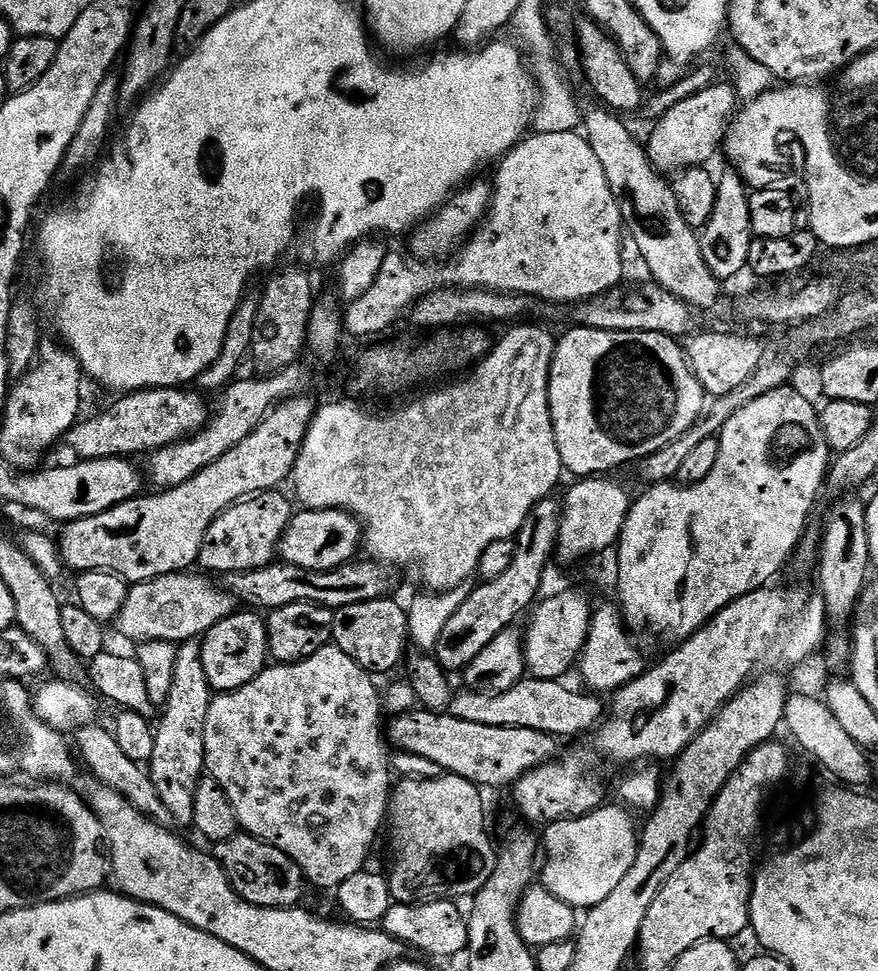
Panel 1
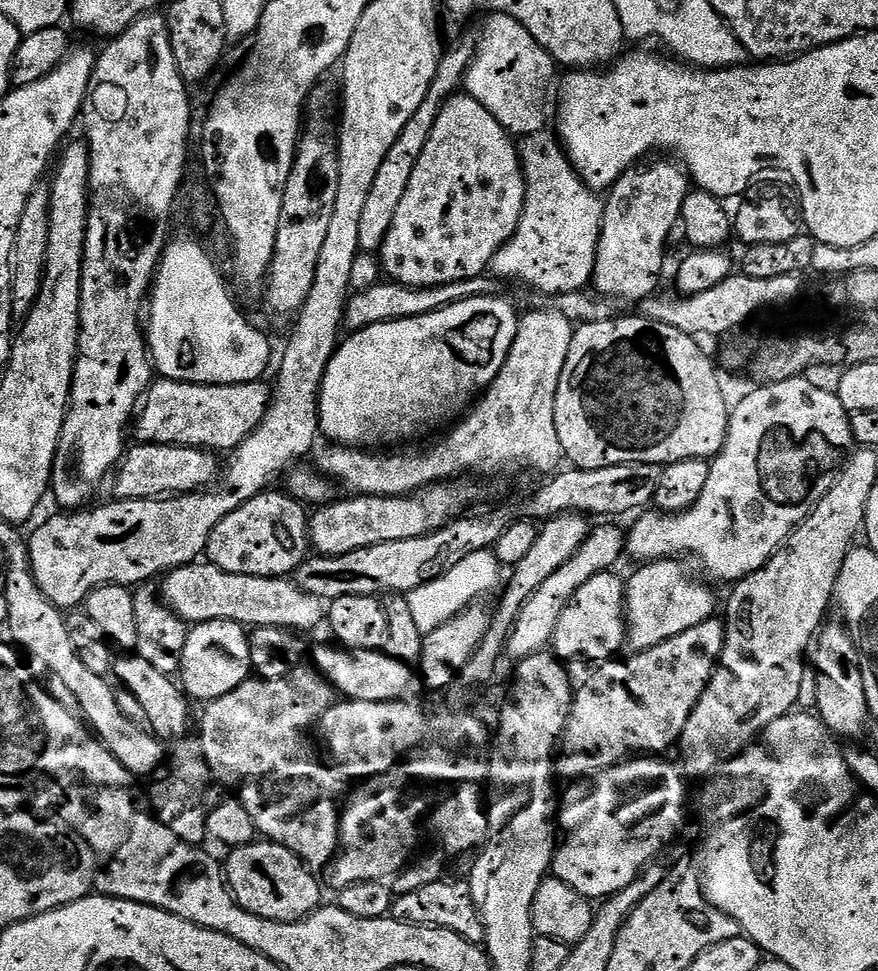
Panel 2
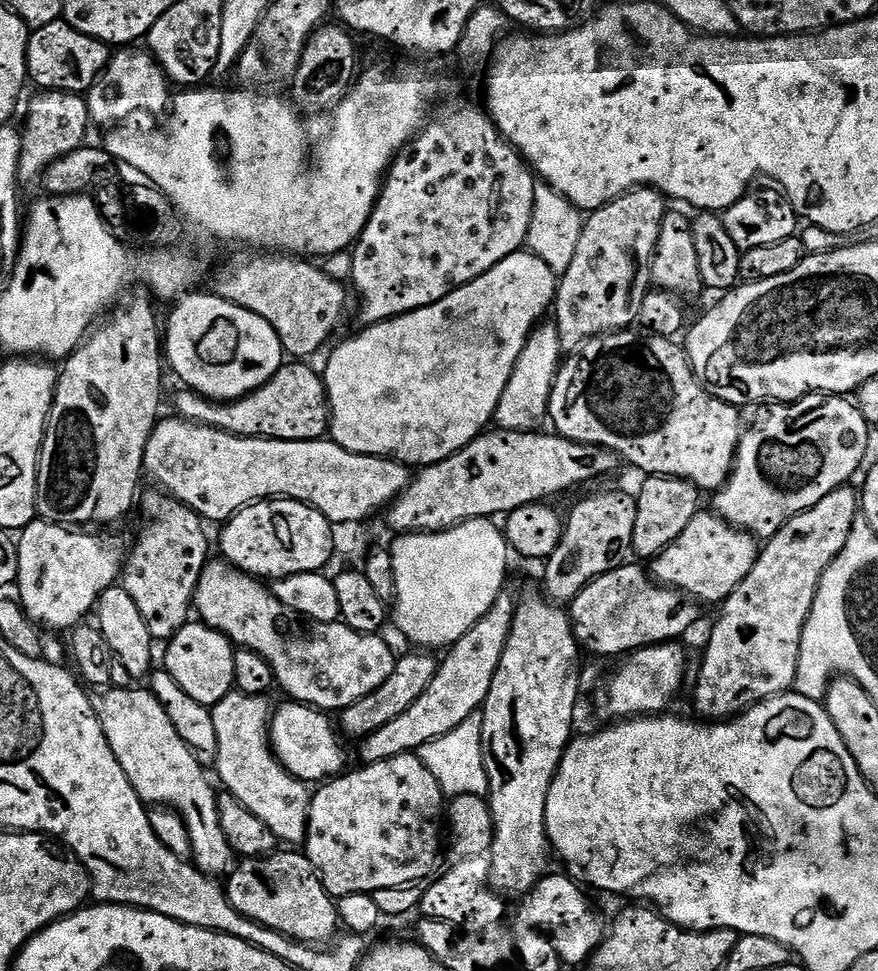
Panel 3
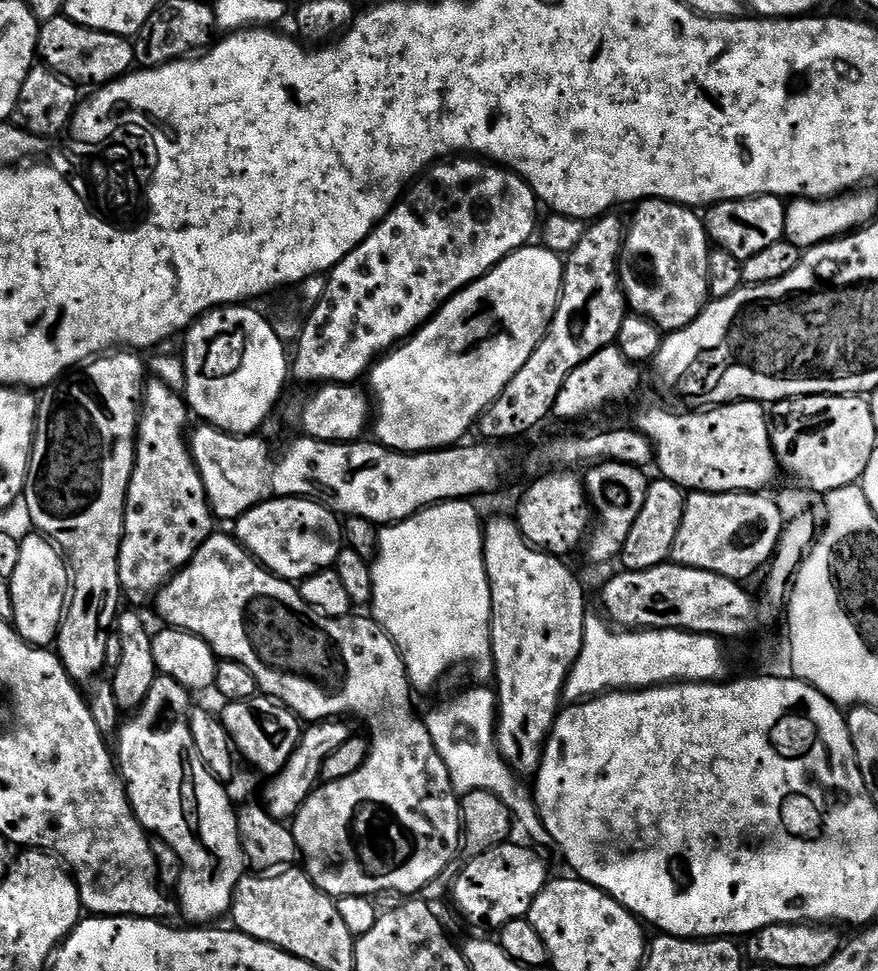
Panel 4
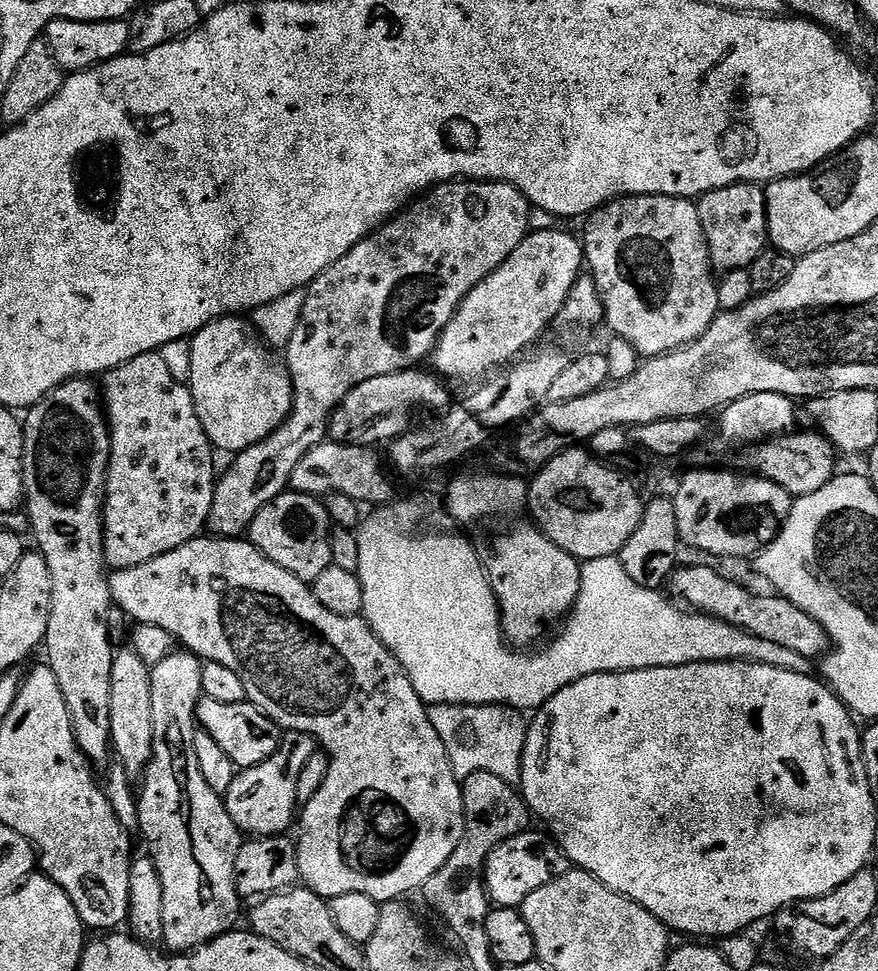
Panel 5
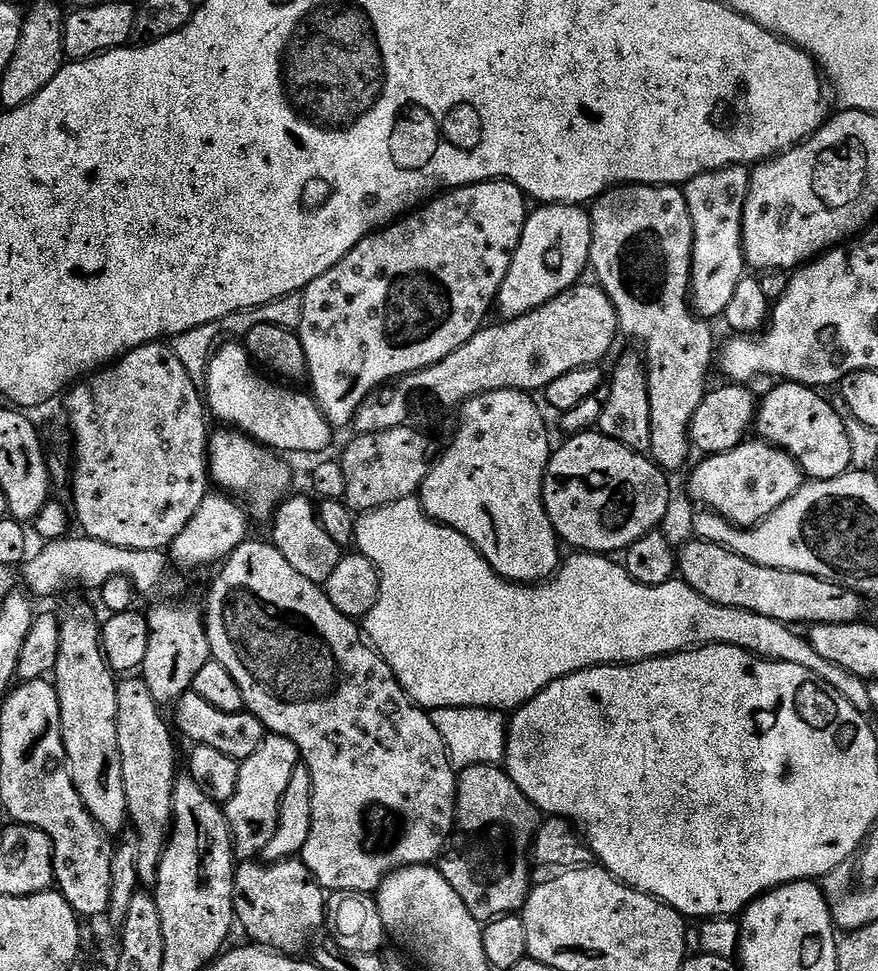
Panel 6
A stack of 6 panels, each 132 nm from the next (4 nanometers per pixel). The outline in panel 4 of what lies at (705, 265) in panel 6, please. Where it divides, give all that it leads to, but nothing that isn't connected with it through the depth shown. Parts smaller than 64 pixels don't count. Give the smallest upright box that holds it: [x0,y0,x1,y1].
[702,196,787,262]

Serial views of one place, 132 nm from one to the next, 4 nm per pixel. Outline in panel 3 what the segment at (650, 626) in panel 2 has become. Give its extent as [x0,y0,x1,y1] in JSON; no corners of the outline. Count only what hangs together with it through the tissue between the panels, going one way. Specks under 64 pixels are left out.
[650,512,758,606]

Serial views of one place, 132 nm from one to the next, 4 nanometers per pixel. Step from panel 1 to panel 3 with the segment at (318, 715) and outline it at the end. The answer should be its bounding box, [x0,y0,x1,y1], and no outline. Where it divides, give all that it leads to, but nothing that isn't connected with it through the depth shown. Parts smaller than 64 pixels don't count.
[211,690,313,846]

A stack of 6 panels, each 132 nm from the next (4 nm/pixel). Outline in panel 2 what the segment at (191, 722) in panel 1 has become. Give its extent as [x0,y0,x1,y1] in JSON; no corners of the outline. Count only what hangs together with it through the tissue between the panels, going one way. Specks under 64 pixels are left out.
[146,738,214,846]

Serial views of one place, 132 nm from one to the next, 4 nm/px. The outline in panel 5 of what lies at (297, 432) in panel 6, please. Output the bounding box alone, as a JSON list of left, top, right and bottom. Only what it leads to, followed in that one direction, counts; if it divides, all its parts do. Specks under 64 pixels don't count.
[190,315,292,454]

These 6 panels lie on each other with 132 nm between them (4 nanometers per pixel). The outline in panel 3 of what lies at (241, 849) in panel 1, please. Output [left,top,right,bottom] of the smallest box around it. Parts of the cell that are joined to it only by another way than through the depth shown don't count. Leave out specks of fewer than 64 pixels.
[227,850,340,945]

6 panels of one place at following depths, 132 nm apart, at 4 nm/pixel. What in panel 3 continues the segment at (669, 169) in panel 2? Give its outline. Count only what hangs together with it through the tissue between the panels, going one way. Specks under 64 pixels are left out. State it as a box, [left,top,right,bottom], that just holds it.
[554,188,666,353]

